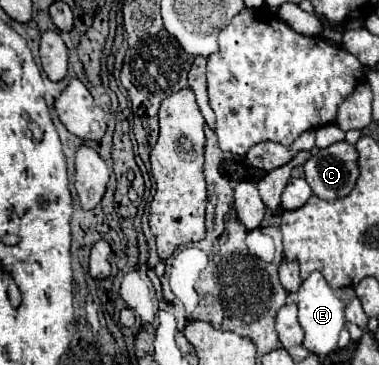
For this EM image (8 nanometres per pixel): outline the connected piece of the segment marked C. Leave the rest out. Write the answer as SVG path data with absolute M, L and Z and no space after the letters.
M346 141L318 149L306 163L304 175L312 191L326 201L334 201L352 191L358 179L356 149Z

